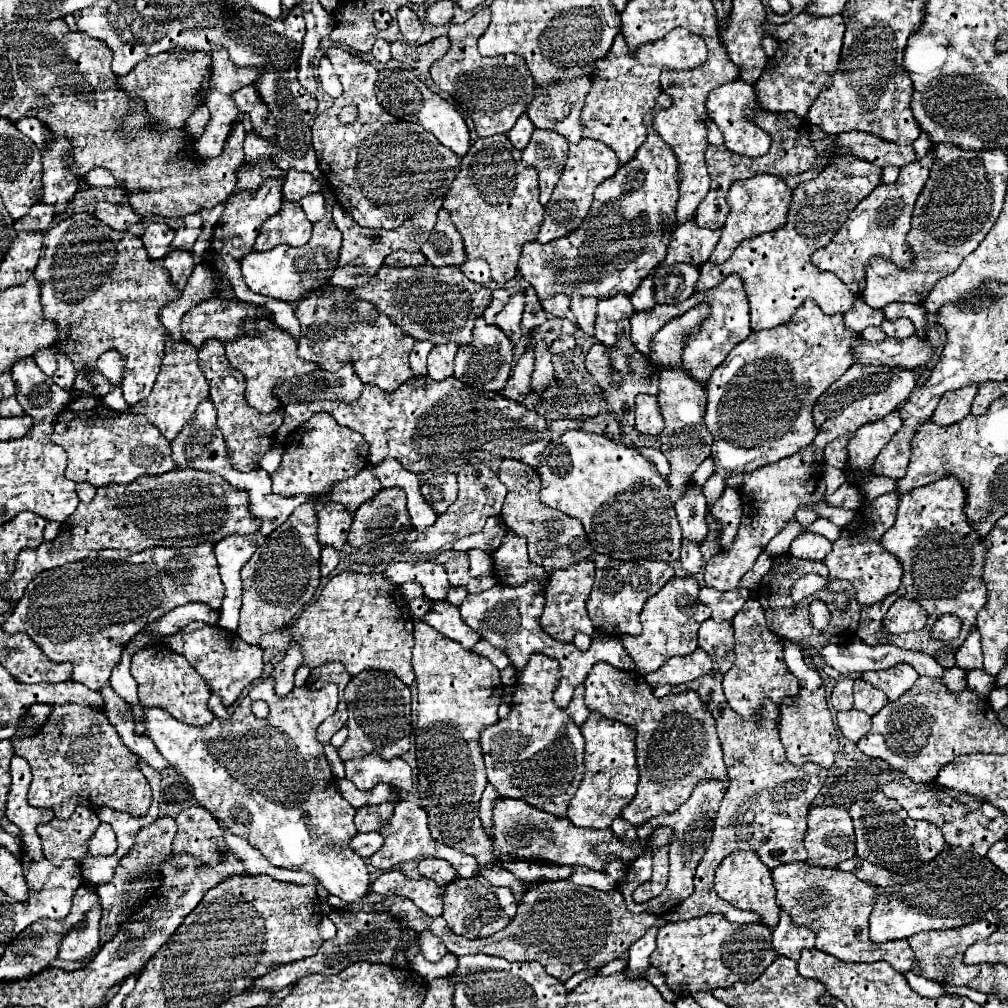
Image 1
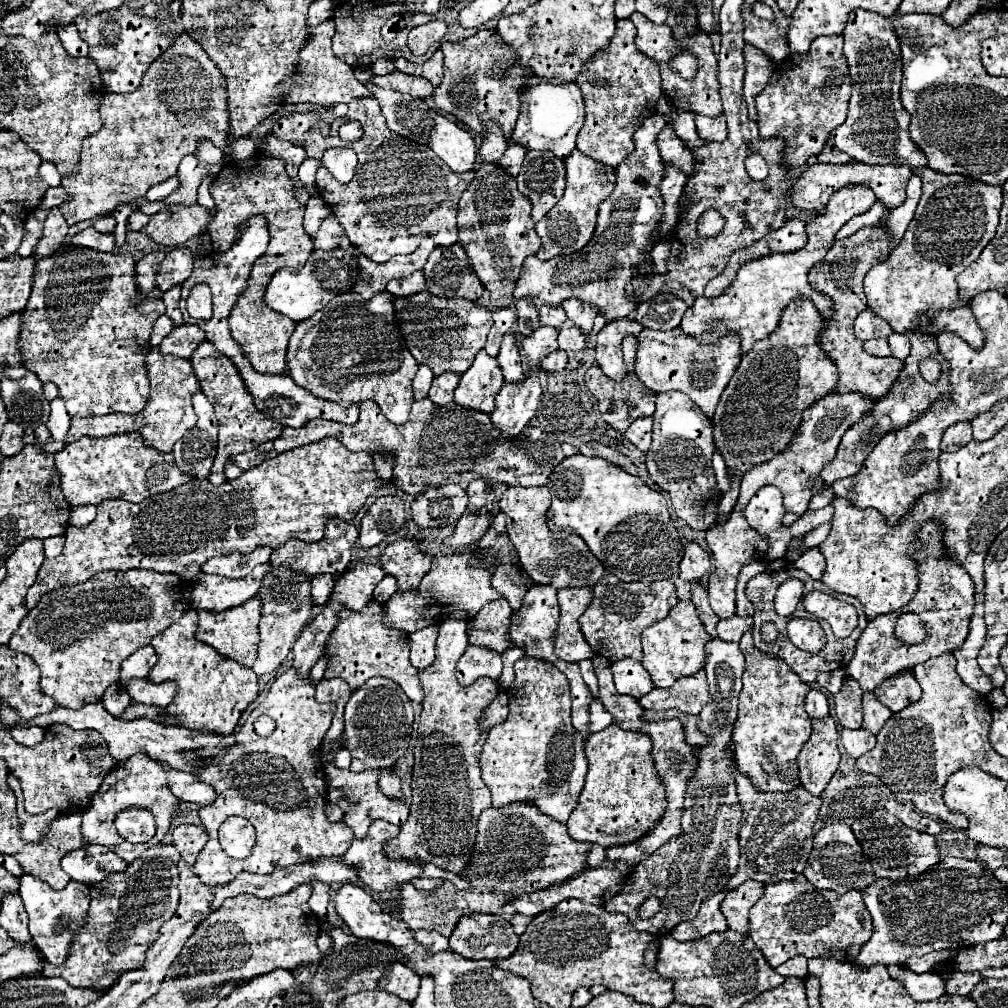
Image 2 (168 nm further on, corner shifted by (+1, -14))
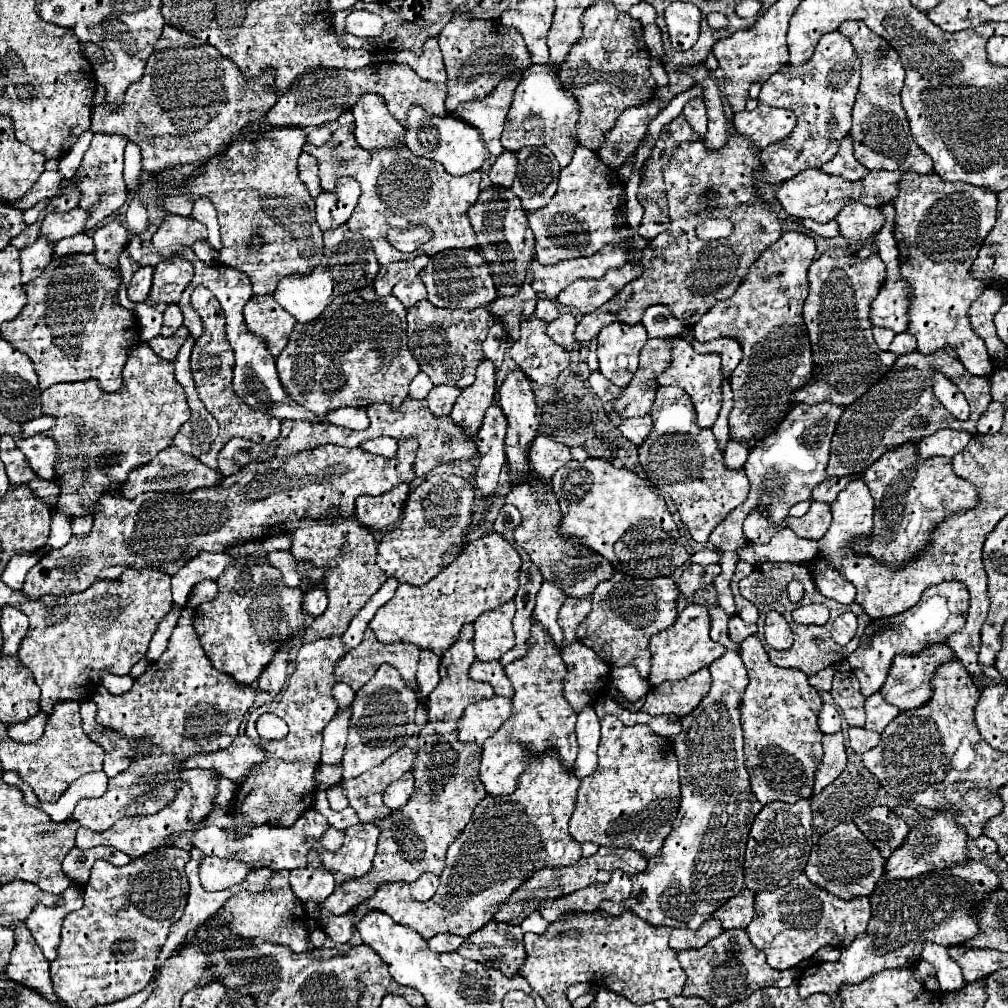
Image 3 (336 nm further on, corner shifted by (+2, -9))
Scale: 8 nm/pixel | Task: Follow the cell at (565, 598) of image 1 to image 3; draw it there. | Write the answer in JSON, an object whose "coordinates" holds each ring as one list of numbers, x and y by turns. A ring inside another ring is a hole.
{"coordinates":[[566,597,564,605,560,607,560,615,558,615,558,623,564,629,564,645,578,641,576,627,578,627,578,623,582,623,582,619,588,613,590,613,590,599,588,597,582,597,582,599]]}

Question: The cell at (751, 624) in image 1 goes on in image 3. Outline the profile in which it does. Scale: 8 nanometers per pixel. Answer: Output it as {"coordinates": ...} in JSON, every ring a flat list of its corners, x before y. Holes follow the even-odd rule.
{"coordinates":[[748,635,740,643,740,653,750,679,740,707,740,723,744,729,744,759,746,759,746,769,750,773,752,791,758,797,758,801,764,805,770,801,794,803,798,799,808,799,812,795,814,771,822,757,822,745,820,745,822,731,818,729,816,723,822,699,818,691,808,683,808,677,802,671,772,665,766,655,766,649,762,647,756,635]]}

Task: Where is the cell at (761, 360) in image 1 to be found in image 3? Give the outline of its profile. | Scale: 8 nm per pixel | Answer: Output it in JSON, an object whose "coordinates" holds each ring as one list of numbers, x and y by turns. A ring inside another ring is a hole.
{"coordinates":[[786,231,780,235,776,243,766,247,760,257,752,263,748,269,748,275,738,285,736,293,728,299,716,301,714,307,710,307,702,319,694,325,694,337,700,341,711,341,714,337,736,337,742,345,744,357,736,371,730,375,730,385,734,393,734,407,730,411,730,437,736,443,746,445,748,449,752,441,760,443,766,435,774,433,780,421,780,413,790,409,794,391,802,389,806,383,814,379,814,361,812,361,812,347,806,333,806,325,802,319,802,305,808,295,808,281,806,271,816,257,816,243,810,235,800,231]]}

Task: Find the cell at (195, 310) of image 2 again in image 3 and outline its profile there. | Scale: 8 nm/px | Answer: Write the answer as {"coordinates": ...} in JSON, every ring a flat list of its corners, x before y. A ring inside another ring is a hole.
{"coordinates":[[194,287,192,291,192,307,198,311,198,315,204,321,204,333,196,339,192,355,190,355,190,367,192,367,192,377,198,389,198,395,202,399,202,403,206,405,206,409,218,419,220,423,220,433,212,445,212,449,208,453,204,453,200,457,200,461,210,467,210,469,218,469,218,453,220,449,232,439,232,437,242,437,242,439,250,439,254,443,270,443,280,435,280,421,254,411,252,407,248,407,232,389,232,373,234,373,234,353,230,351,230,345,226,343,226,333,224,333,224,315,220,309,220,303,214,299,214,295,206,289,206,287]]}

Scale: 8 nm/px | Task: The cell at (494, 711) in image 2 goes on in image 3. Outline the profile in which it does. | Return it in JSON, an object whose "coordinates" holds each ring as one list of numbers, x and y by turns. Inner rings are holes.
{"coordinates":[[494,695,492,699,478,701,464,711,464,717,458,723,458,739,484,743,494,735,506,719,512,715,512,701,508,697]]}

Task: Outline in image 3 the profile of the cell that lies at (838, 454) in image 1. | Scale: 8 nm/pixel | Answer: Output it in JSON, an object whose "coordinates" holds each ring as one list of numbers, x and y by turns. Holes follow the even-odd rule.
{"coordinates":[[942,349,922,355,922,353,906,353,896,359,892,369,868,389,856,403,848,405,844,409,844,415,836,427,836,433,832,437,832,451,830,451,830,463,826,467,828,475,844,477,844,475,856,475,870,467,884,451,890,447,898,447,906,441,918,441,928,435,934,435,938,429,950,427,950,429,966,429,970,433,976,433,976,421,986,411,990,397,990,379,988,377,976,377,970,375,958,359,948,357],[938,365,938,369,966,395,970,405,970,417,966,421,956,419,948,409,936,399,932,393,930,383,930,367],[922,419,922,425,914,427,912,421]]}

